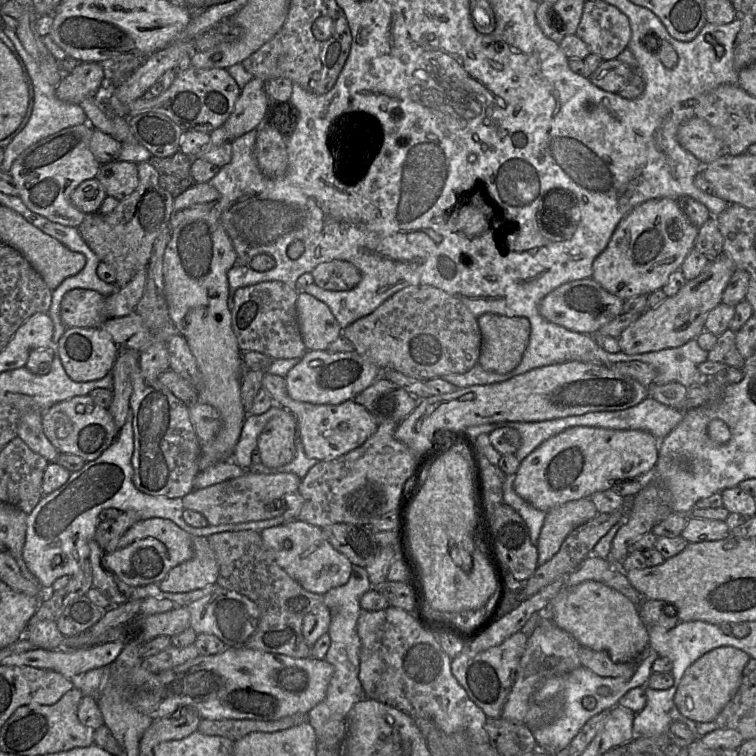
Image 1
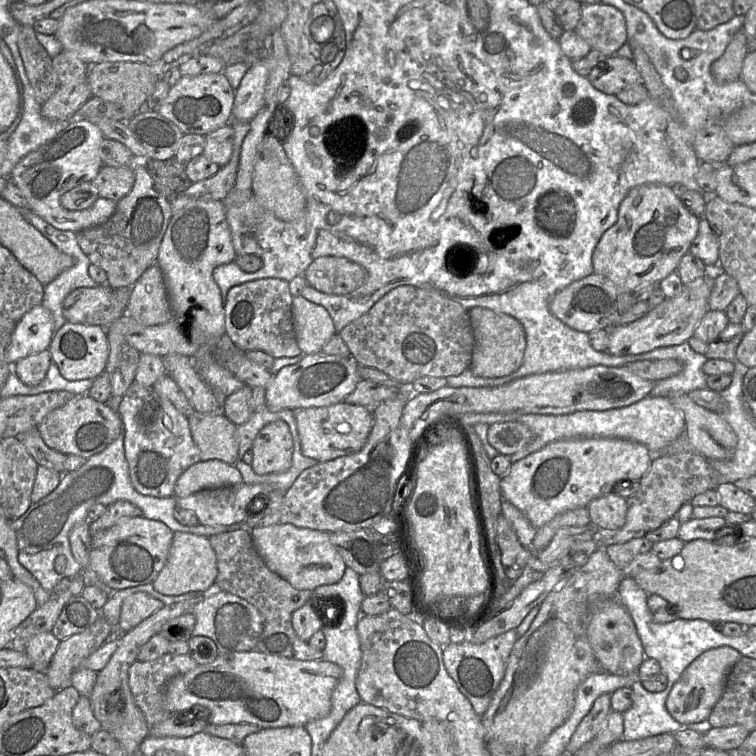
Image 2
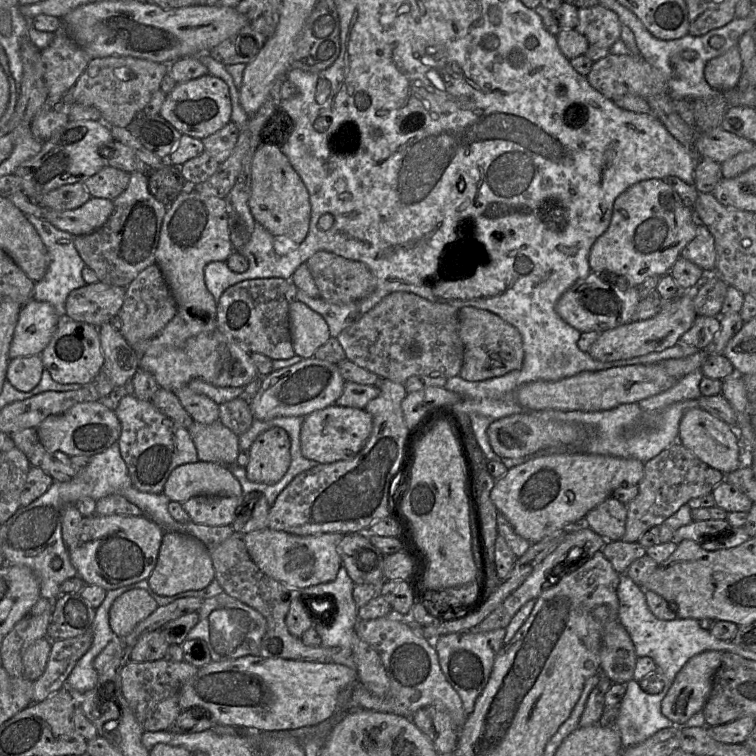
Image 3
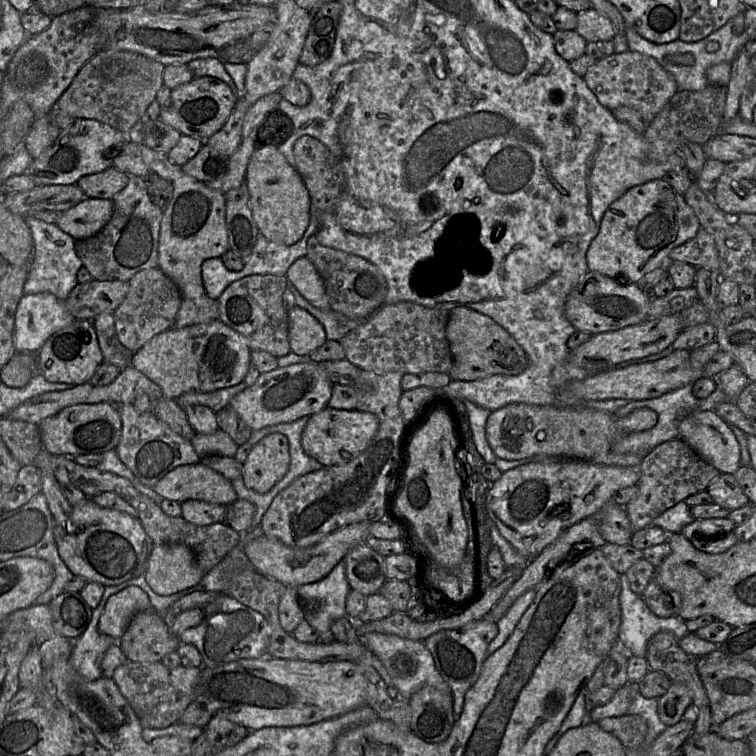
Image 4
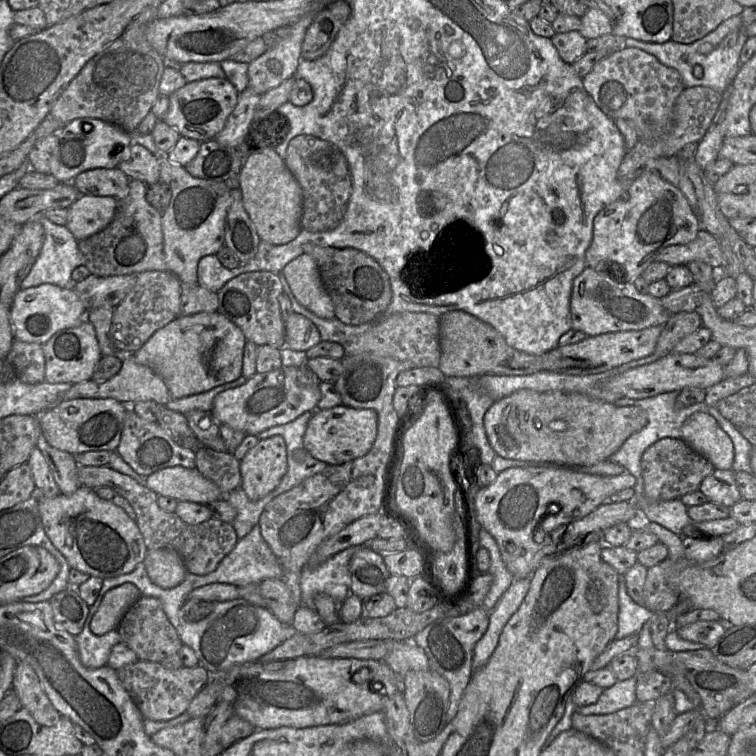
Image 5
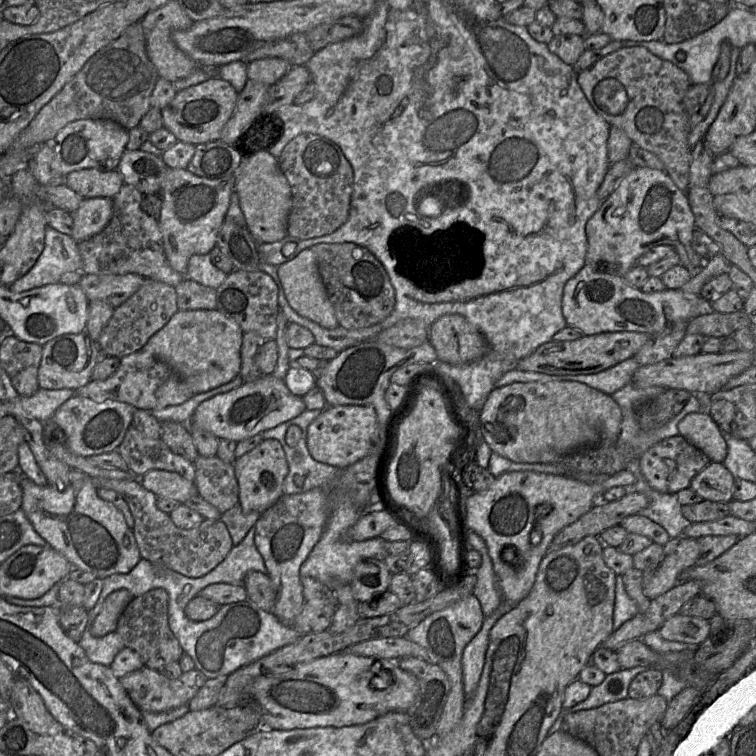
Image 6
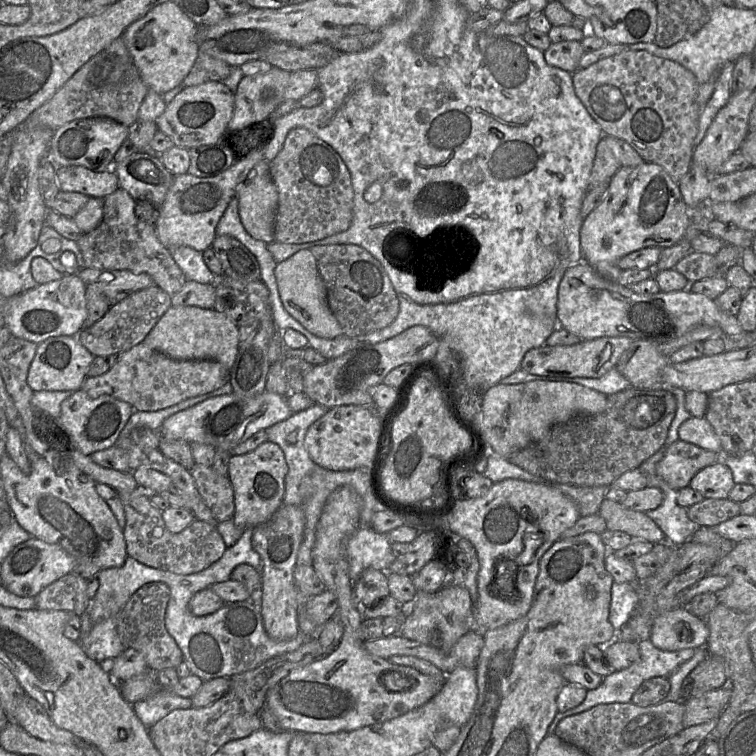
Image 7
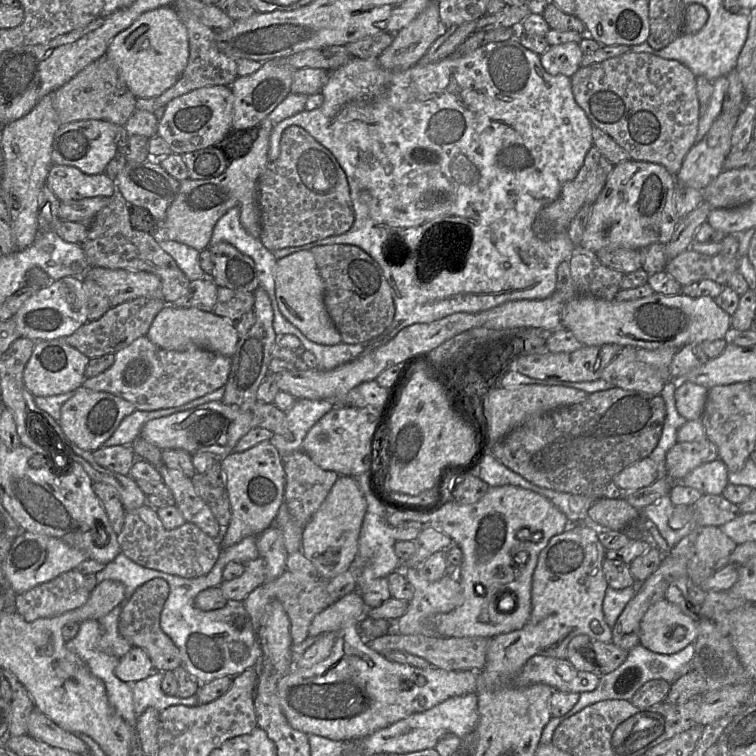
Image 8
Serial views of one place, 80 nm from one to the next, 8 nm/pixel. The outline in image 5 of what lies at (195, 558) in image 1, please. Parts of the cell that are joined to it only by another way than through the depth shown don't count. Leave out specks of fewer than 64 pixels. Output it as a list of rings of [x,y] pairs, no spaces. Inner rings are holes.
[[[173,550],[148,551],[143,563],[152,583],[163,589],[176,587],[187,575],[182,557]]]

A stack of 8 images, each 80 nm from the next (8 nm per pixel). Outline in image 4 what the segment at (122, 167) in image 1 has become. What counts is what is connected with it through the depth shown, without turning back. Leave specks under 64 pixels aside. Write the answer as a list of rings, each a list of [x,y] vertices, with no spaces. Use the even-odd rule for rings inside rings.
[[[113,166],[102,172],[81,177],[76,185],[84,192],[87,198],[111,199],[123,190],[130,176]]]

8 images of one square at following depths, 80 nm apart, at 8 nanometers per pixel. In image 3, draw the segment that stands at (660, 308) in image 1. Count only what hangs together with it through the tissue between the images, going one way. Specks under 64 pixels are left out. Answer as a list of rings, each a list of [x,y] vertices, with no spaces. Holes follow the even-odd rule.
[[[682,291],[677,298],[668,301],[664,308],[653,317],[628,322],[601,332],[590,346],[588,354],[595,360],[610,362],[660,352],[678,344],[681,336],[690,329],[696,318],[692,293]]]

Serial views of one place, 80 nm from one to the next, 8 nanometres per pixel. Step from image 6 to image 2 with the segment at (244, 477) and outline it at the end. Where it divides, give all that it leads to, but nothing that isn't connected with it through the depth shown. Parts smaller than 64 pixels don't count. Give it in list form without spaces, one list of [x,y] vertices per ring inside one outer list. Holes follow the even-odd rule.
[[[277,420],[263,427],[254,439],[251,467],[258,475],[283,473],[292,465],[293,437],[288,424]]]

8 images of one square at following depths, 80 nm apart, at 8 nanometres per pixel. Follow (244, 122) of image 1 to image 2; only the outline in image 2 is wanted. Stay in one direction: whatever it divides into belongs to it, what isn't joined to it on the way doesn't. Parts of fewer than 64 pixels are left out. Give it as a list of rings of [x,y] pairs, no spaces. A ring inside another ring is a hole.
[[[264,62],[250,66],[235,91],[232,120],[249,123],[263,105],[269,70]]]

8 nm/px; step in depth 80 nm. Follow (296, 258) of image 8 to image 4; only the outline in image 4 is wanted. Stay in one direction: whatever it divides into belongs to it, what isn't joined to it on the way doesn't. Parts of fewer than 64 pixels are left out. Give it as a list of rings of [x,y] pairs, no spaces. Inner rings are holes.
[[[307,256],[298,258],[285,276],[313,306],[321,310],[331,309],[322,278]]]

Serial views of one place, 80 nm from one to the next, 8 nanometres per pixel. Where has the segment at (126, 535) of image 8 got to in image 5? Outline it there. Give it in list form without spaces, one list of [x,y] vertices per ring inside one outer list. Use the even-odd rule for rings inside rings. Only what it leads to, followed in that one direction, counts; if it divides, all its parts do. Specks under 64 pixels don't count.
[[[79,465],[77,477],[81,486],[96,490],[106,487],[125,498],[136,514],[136,524],[148,551],[173,550],[183,559],[187,573],[204,576],[214,571],[223,558],[239,541],[233,526],[211,518],[197,525],[183,522],[175,513],[163,511],[157,503],[158,495],[133,478],[121,474],[108,466],[90,467]]]

